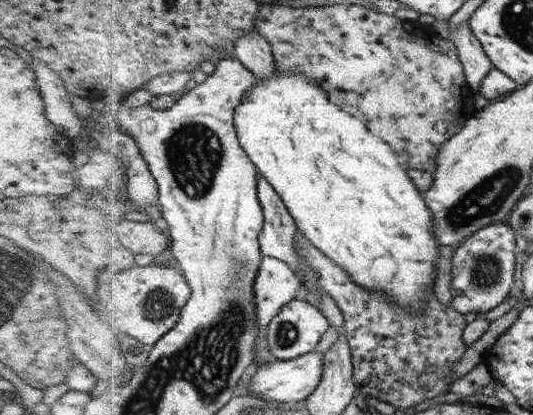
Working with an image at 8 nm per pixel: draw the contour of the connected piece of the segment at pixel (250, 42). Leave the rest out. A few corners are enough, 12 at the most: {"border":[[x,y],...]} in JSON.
{"border":[[257,28],[236,54],[258,78],[278,72],[274,46]]}

